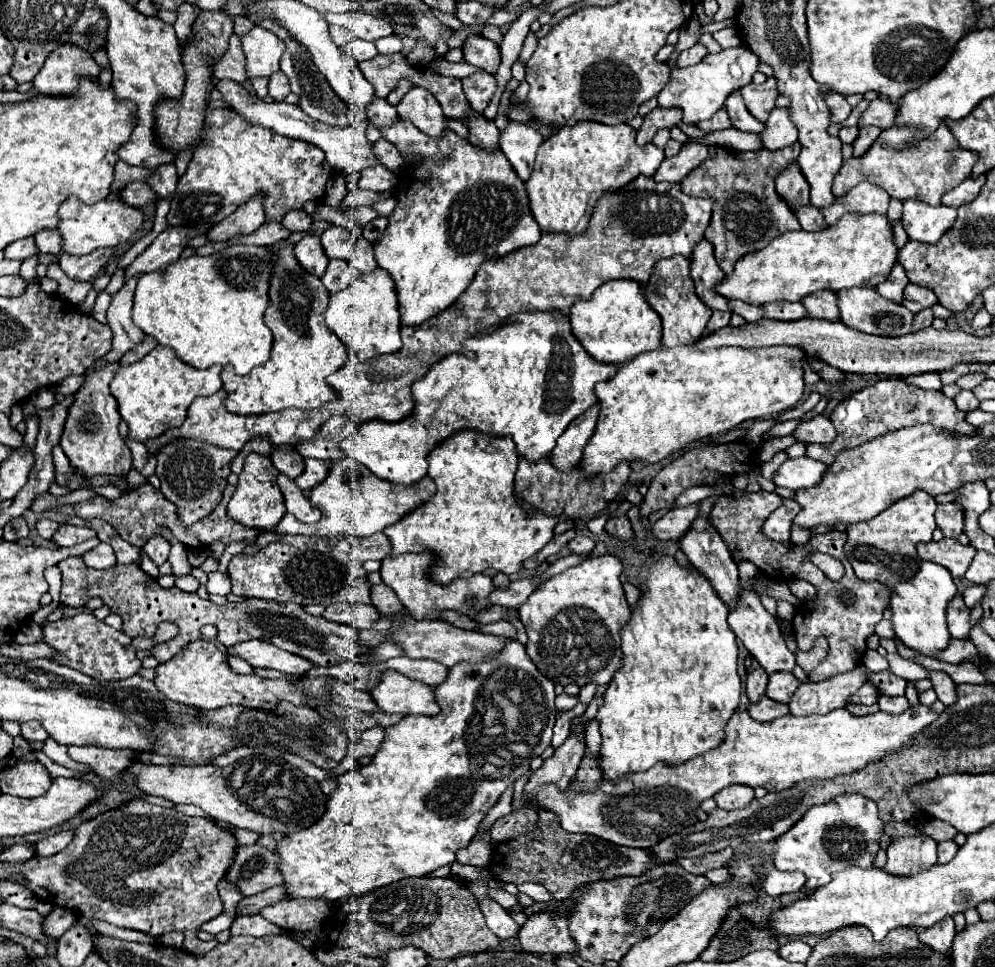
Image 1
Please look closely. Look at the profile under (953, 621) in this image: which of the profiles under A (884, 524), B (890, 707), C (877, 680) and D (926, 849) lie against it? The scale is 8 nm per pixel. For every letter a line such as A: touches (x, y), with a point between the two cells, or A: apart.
A: touches (945, 616)
B: apart
C: apart
D: apart

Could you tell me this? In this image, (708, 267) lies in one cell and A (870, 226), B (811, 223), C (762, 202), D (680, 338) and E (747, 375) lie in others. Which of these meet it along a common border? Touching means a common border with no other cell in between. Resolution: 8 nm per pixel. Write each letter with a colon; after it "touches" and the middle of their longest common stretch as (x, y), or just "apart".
A: touches (720, 292)
B: apart
C: touches (714, 256)
D: touches (695, 289)
E: apart

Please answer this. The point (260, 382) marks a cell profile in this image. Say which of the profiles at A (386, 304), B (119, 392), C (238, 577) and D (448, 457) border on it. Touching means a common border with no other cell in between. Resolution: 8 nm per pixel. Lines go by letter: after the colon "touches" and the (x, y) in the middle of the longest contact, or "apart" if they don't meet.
A: touches (333, 331)
B: touches (220, 377)
C: apart
D: apart

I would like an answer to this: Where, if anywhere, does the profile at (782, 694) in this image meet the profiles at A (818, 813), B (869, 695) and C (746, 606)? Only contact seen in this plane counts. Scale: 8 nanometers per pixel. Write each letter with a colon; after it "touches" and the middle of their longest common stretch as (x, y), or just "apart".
A: apart
B: apart
C: touches (781, 671)

